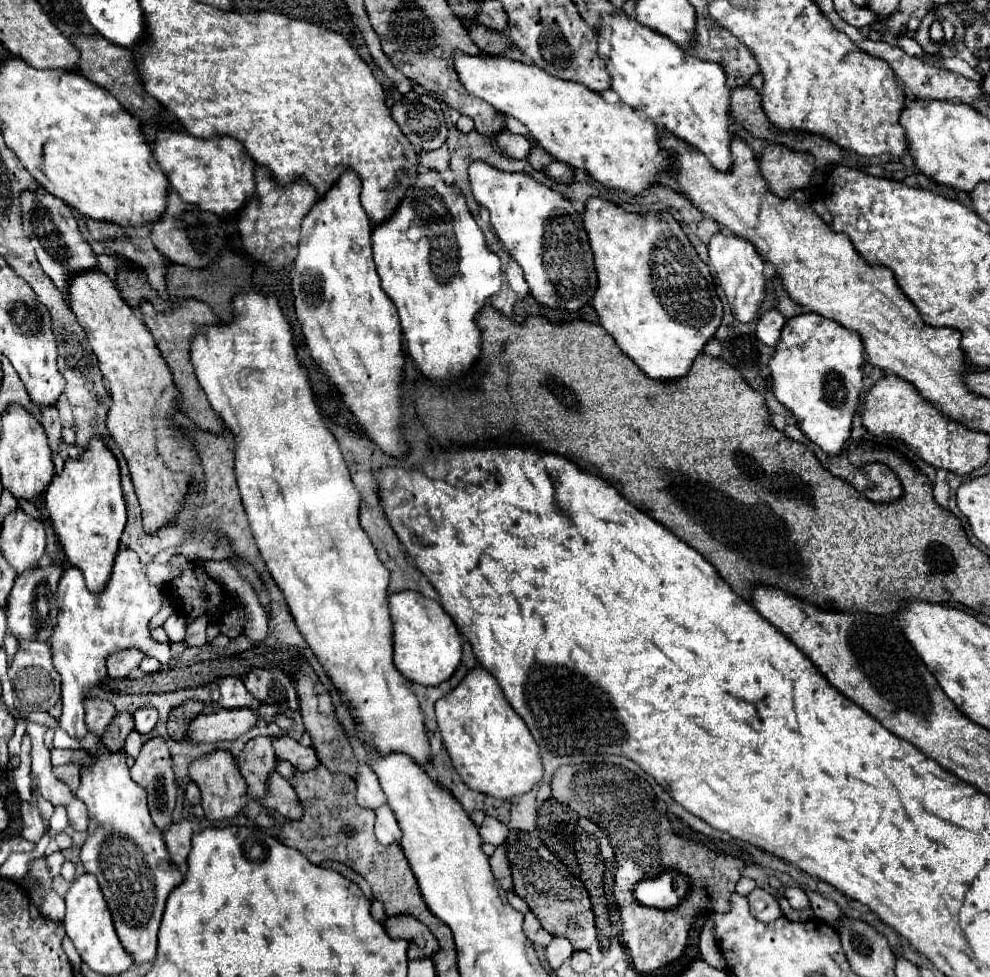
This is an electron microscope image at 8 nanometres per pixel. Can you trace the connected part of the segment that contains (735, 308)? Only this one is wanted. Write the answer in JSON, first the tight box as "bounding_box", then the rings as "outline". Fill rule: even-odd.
{"bounding_box":[707,233,765,323],"outline":[[[715,233],[711,237],[707,249],[709,249],[711,265],[715,267],[719,283],[727,295],[733,317],[743,323],[753,321],[757,317],[757,309],[759,309],[763,295],[765,295],[765,277],[763,277],[763,263],[765,261],[761,259],[761,255],[755,251],[755,247],[749,241],[745,241],[737,235]]]}

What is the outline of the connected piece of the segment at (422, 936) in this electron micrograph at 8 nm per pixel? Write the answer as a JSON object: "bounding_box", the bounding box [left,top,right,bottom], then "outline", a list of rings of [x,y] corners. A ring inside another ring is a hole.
{"bounding_box":[383,915,439,961],"outline":[[[409,915],[389,917],[383,925],[391,939],[405,939],[409,943],[407,955],[411,961],[425,959],[425,957],[431,959],[439,951],[439,943],[433,937],[433,933],[421,921],[409,917]]]}

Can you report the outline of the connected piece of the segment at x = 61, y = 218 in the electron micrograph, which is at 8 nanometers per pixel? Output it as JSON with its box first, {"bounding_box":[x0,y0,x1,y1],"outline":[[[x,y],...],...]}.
{"bounding_box":[21,189,97,291],"outline":[[[39,189],[35,193],[23,191],[21,193],[21,221],[23,221],[23,231],[29,235],[33,243],[33,249],[41,267],[51,277],[57,289],[65,291],[65,277],[69,277],[69,273],[75,273],[77,269],[97,269],[95,253],[91,251],[89,243],[81,237],[77,219],[67,209],[67,205],[55,195],[47,193],[45,189]]]}

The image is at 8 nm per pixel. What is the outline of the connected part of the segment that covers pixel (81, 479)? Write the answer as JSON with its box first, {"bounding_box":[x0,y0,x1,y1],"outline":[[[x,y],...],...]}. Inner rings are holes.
{"bounding_box":[43,437,127,593],"outline":[[[93,437],[81,459],[65,461],[61,477],[53,477],[43,495],[53,529],[59,537],[67,563],[83,573],[91,593],[105,591],[113,573],[113,563],[119,551],[119,539],[127,521],[125,501],[119,479],[119,465],[99,437]]]}

